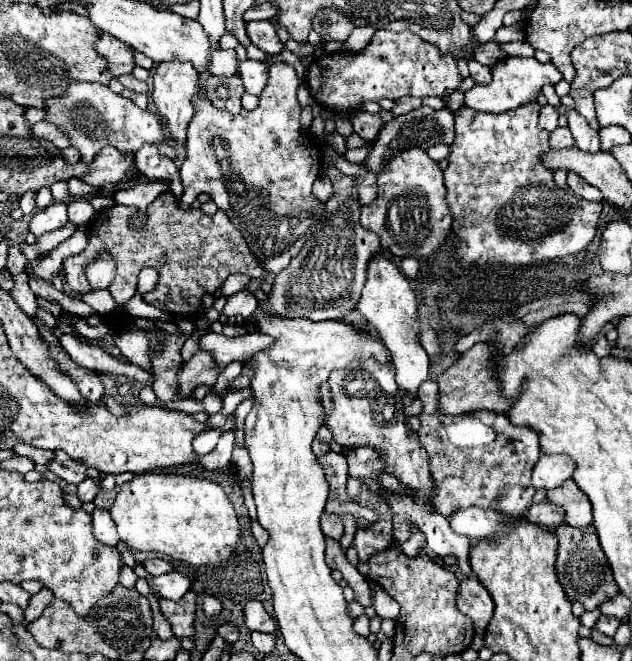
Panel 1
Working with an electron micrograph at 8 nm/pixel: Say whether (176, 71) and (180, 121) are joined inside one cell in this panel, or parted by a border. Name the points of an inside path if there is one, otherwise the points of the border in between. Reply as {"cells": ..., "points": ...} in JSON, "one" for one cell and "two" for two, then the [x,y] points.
{"cells":"one","points":[[183,115]]}

